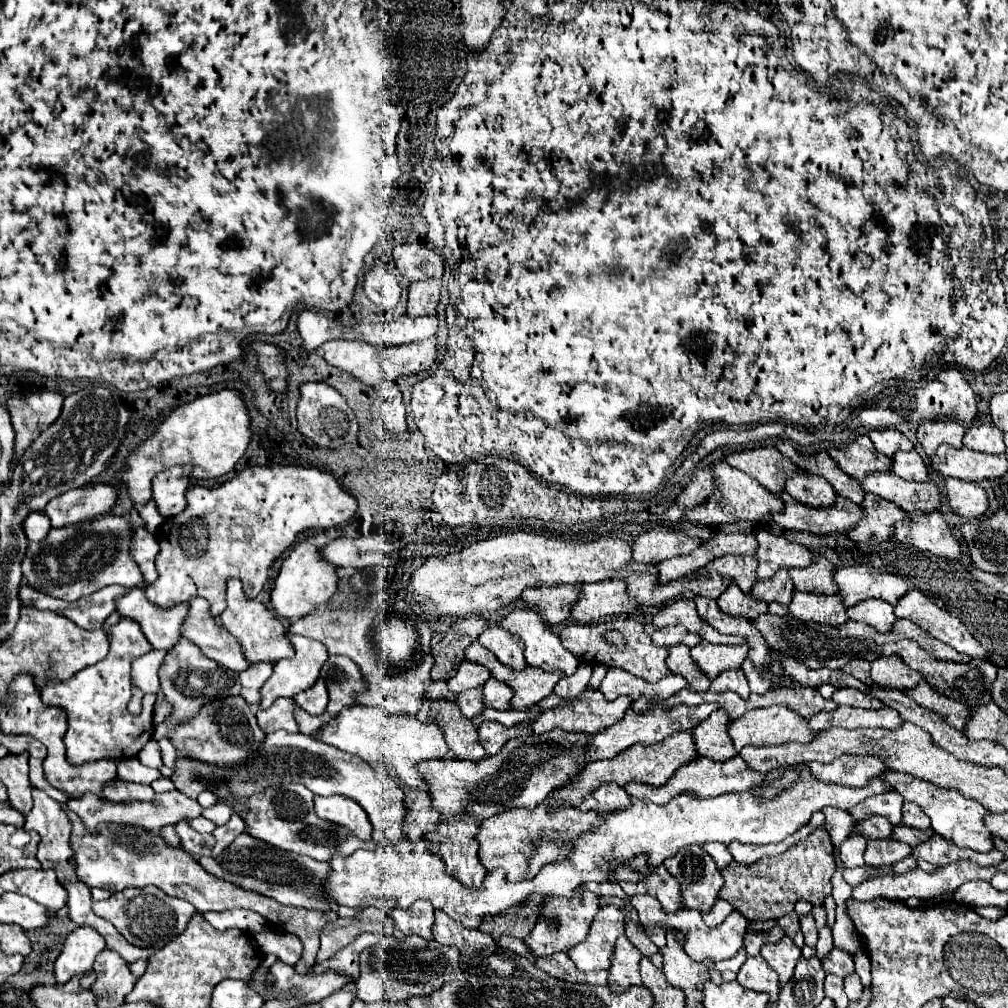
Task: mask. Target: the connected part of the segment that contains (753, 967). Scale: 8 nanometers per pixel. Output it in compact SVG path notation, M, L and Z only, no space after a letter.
M760 955L746 959L746 963L738 971L736 981L740 985L744 985L746 989L768 993L772 1001L776 1001L776 993L780 991L776 971L772 967L768 967L768 963Z

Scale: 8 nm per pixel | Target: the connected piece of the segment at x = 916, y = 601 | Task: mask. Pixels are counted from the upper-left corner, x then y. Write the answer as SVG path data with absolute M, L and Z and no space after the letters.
M920 591L906 593L904 599L898 601L894 613L896 617L914 621L924 631L928 631L932 637L936 637L942 643L948 643L960 653L966 653L978 659L990 659L990 653L974 639L974 635L956 615L936 607Z

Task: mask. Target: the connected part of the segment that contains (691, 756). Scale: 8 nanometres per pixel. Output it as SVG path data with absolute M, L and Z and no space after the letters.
M678 731L678 733L674 733L674 735L670 735L658 743L652 743L652 745L636 743L636 745L624 749L624 753L618 753L618 757L604 759L604 761L592 761L592 765L586 765L586 769L574 781L570 781L568 787L562 787L560 791L556 791L548 799L548 803L552 807L556 807L556 805L578 805L588 795L588 791L592 791L592 789L596 789L596 785L608 783L608 781L614 781L620 787L626 785L628 781L644 781L648 785L664 785L678 767L682 767L684 763L690 763L698 757L700 755L696 753L692 731Z

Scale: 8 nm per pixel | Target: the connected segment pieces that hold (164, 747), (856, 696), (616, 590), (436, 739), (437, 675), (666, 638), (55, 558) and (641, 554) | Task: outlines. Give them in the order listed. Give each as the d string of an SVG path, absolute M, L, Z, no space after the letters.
M167 738L158 741L158 744L160 747L163 764L171 769L174 769L177 758L177 749Z
M836 689L836 693L832 695L832 701L836 701L838 705L850 705L850 707L862 707L862 709L884 707L884 703L880 699L868 697L866 693L858 691L858 689Z
M608 579L598 583L584 583L578 603L572 607L570 619L578 623L596 623L628 615L638 607L636 601L628 597L626 583Z
M344 707L342 713L332 721L332 725L324 727L324 731L320 731L320 735L316 737L346 753L362 757L372 767L376 767L378 763L388 763L398 771L398 777L404 785L424 791L428 787L424 785L422 775L416 771L416 765L420 761L440 760L448 753L444 731L440 729L440 725L436 725L436 721L422 723L412 713L388 713L382 707Z
M464 617L456 621L450 631L442 637L442 641L432 645L434 667L430 671L434 681L448 681L456 667L464 661L464 649L478 639L478 635L486 629L486 619L482 617Z
M682 625L650 629L650 637L652 637L652 643L656 643L660 647L672 647L678 643L694 647L696 643L700 643L700 637L696 637L694 633L688 633L688 629L684 629Z
M104 515L90 521L88 525L68 525L64 529L52 529L44 541L30 543L28 559L24 559L22 573L32 581L34 589L68 603L108 585L134 587L144 579L130 551L132 533L132 523L126 517L116 515Z
M646 531L642 533L636 543L632 545L634 549L634 559L636 563L660 563L668 557L676 557L676 555L686 555L690 551L694 551L696 547L700 547L700 539L698 537L688 537L680 531Z

